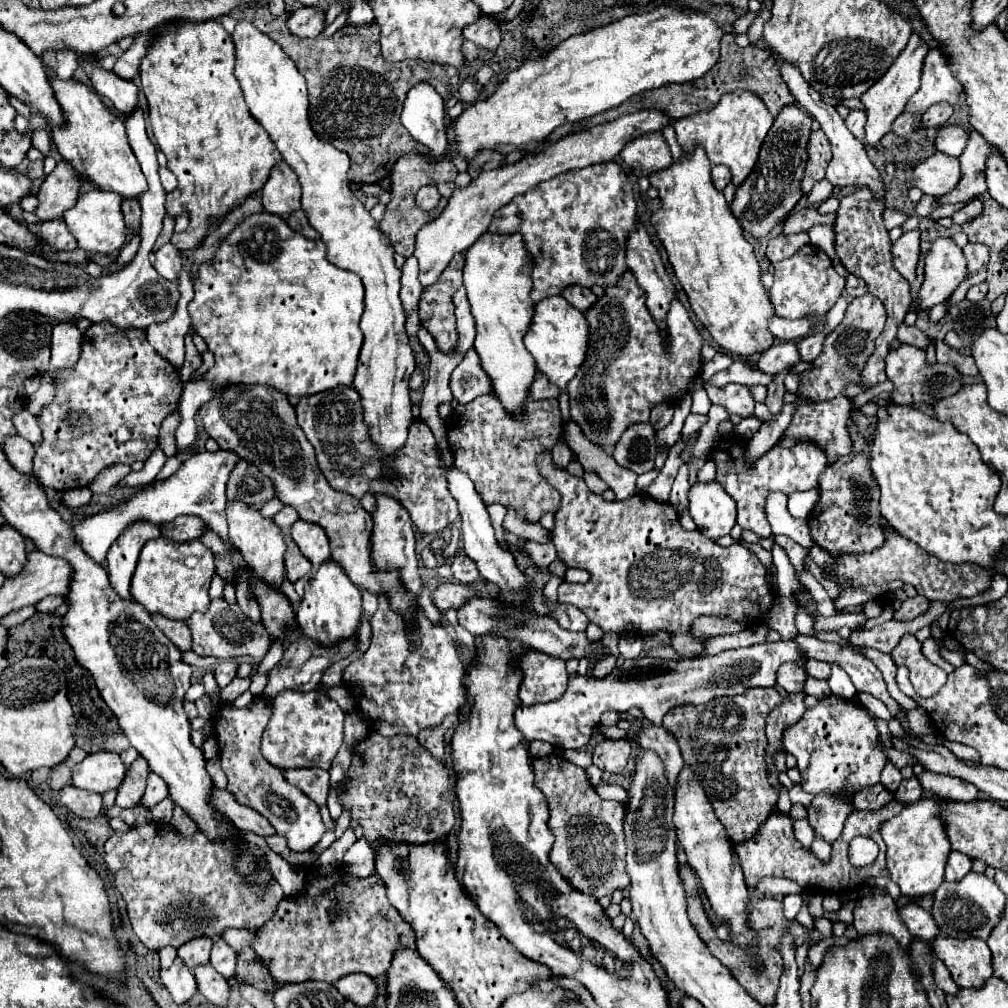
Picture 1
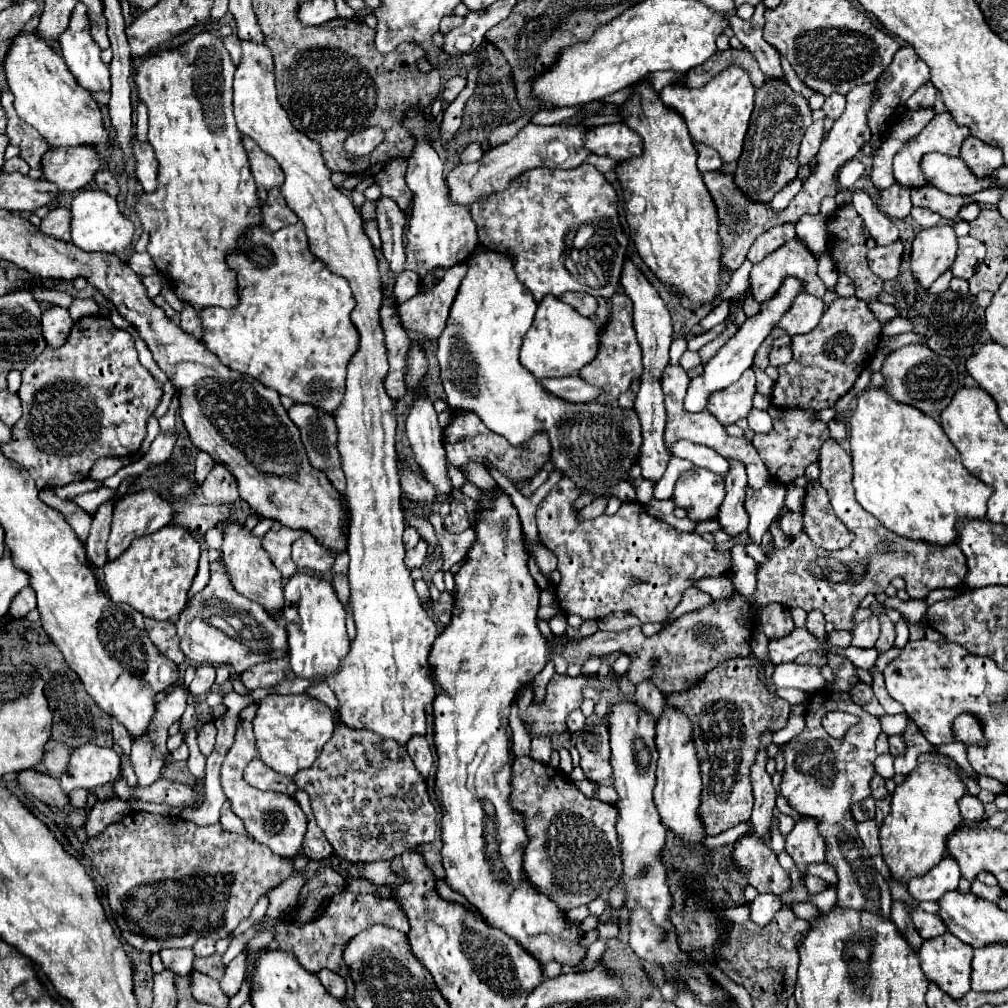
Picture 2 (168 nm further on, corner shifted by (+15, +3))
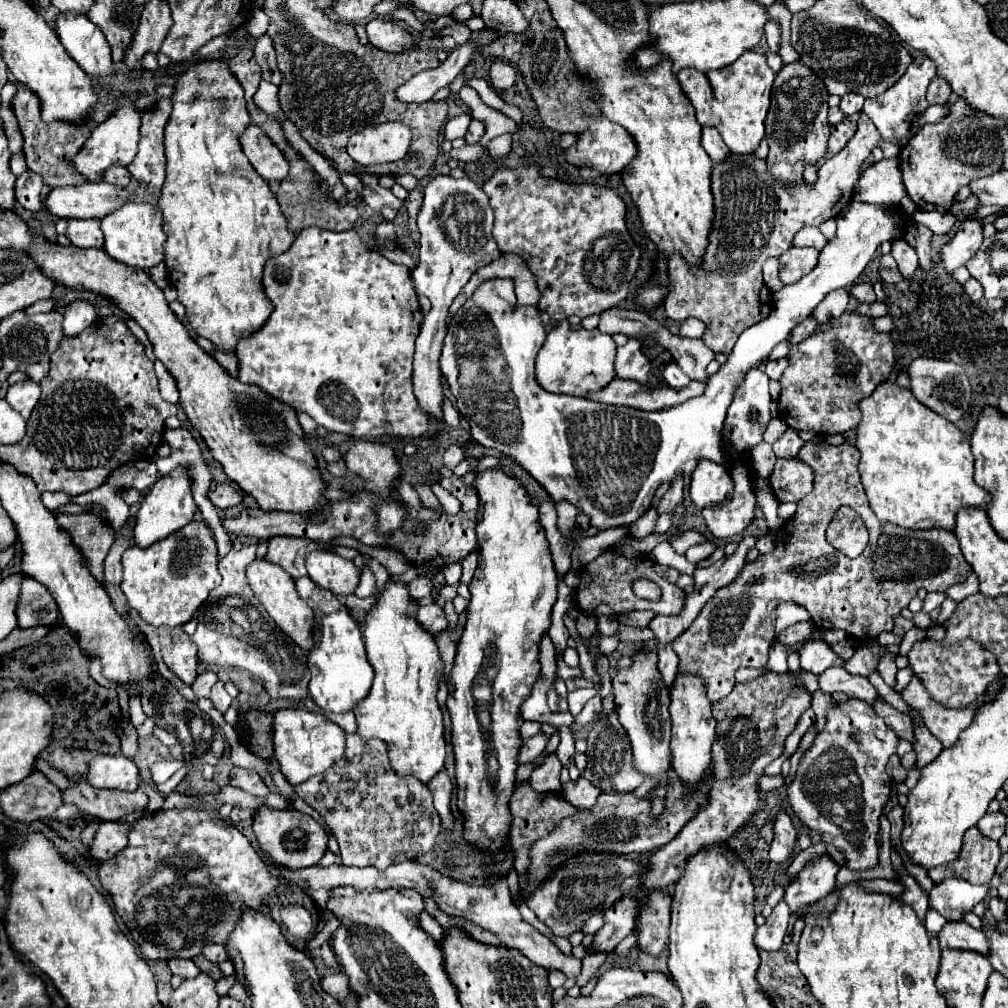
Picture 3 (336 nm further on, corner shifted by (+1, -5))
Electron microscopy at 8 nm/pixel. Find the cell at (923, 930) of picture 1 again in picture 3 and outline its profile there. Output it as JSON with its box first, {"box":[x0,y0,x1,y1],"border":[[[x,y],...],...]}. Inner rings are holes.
{"box":[938,921,990,955],"border":[[[964,921],[946,923],[942,933],[938,933],[938,941],[942,949],[966,949],[966,951],[976,951],[982,955],[990,951],[988,949],[990,945],[986,943],[986,935],[982,935],[982,931],[978,929],[972,929]]]}

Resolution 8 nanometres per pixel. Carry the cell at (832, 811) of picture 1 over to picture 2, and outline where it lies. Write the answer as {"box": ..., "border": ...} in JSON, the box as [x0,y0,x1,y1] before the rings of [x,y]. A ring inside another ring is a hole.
{"box":[786,817,824,875],"border":[[[800,817],[786,837],[786,851],[800,867],[800,873],[804,875],[804,867],[808,863],[820,863],[824,861],[824,839],[820,839],[820,831],[816,827],[814,819]]]}

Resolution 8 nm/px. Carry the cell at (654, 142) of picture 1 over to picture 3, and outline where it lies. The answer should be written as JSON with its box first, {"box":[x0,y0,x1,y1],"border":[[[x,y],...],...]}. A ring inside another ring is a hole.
{"box":[566,117,636,173],"border":[[[598,117],[592,119],[592,123],[588,125],[588,131],[584,133],[576,133],[576,143],[566,149],[566,163],[574,165],[574,167],[594,167],[600,173],[622,173],[624,167],[636,157],[636,143],[632,139],[630,133],[626,133],[626,129],[622,129],[618,123],[608,121],[606,117]]]}

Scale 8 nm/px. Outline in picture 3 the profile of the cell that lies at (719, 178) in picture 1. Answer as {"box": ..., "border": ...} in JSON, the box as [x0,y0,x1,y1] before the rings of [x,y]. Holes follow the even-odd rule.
{"box":[702,127,730,163],"border":[[[704,127],[704,129],[702,129],[702,147],[706,149],[706,153],[710,155],[710,159],[712,159],[714,163],[726,159],[728,153],[730,153],[730,149],[726,147],[726,143],[724,143],[722,137],[718,135],[716,127]]]}

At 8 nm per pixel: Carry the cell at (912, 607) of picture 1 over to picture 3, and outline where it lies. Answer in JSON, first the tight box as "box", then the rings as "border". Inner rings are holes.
{"box":[844,643,888,677],"border":[[[866,643],[862,647],[856,649],[856,653],[844,661],[844,669],[850,673],[850,675],[862,675],[862,677],[868,677],[872,671],[876,671],[876,665],[878,665],[878,659],[882,657],[882,653],[886,651],[888,647],[880,647],[878,643]]]}

